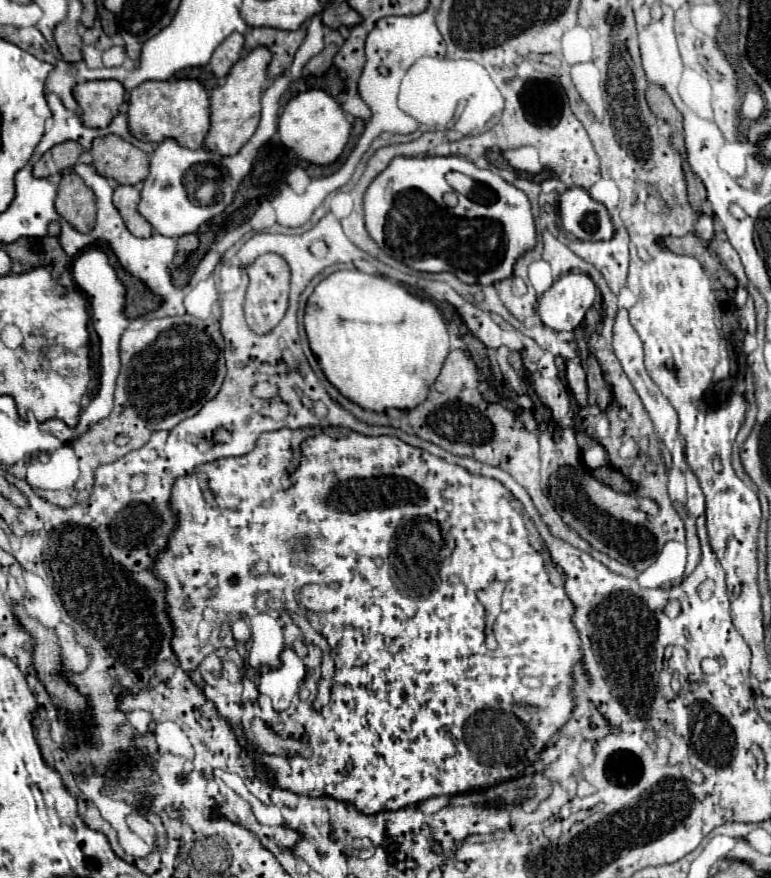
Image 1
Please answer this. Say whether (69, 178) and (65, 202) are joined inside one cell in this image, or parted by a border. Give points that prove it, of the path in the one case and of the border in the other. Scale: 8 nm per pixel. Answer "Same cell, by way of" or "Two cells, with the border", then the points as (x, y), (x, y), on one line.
Same cell, by way of (65, 190)

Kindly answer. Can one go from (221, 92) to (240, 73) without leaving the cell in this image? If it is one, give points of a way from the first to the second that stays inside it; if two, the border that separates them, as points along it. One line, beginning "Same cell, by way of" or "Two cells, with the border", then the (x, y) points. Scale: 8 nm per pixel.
Same cell, by way of (233, 85)

